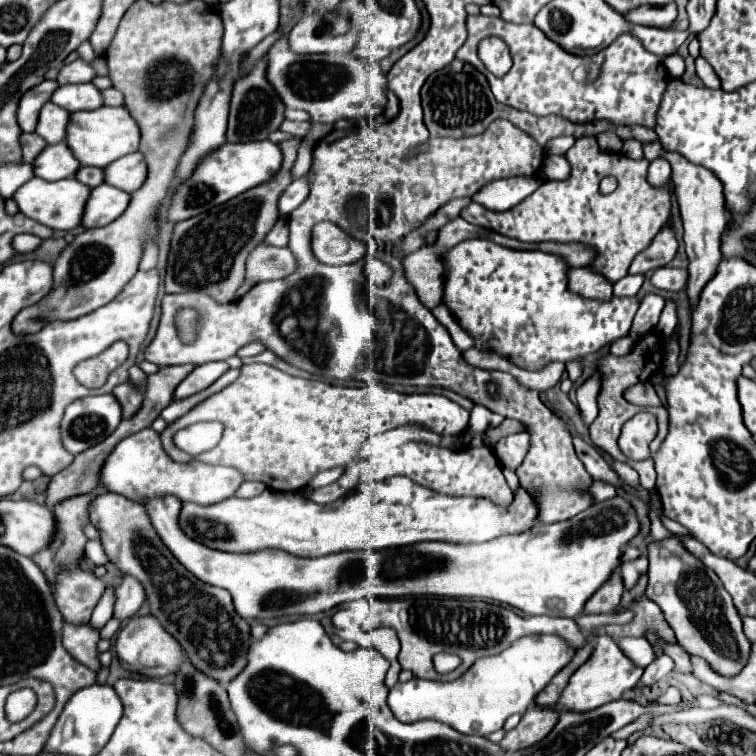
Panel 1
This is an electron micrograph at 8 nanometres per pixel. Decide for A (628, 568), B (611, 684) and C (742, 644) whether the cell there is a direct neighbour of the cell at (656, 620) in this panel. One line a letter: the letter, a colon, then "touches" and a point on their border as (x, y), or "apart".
A: touches (636, 584)
B: touches (610, 635)
C: touches (660, 609)

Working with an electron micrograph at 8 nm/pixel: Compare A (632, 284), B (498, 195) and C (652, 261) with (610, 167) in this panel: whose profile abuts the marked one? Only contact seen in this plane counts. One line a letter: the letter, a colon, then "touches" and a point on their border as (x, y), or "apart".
A: touches (620, 278)
B: touches (509, 209)
C: touches (645, 247)

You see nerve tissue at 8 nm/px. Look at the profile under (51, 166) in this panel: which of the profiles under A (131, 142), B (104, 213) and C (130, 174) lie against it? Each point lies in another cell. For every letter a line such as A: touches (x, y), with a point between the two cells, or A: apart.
A: touches (73, 153)
B: apart
C: apart

